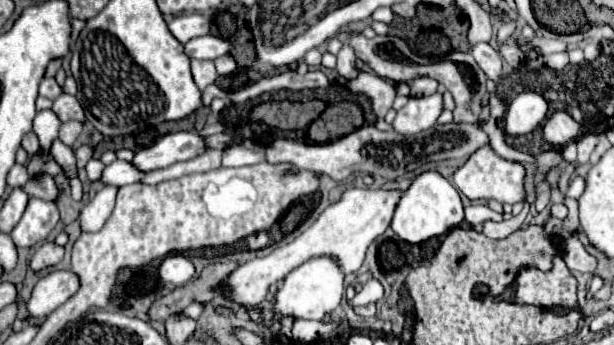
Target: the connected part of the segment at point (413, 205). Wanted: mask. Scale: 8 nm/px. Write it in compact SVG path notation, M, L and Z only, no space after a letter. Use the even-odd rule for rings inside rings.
M427 171L415 177L411 187L403 193L395 217L391 223L391 229L397 233L397 237L409 245L421 245L433 237L447 235L455 227L459 227L463 221L463 205L457 189L439 173Z

